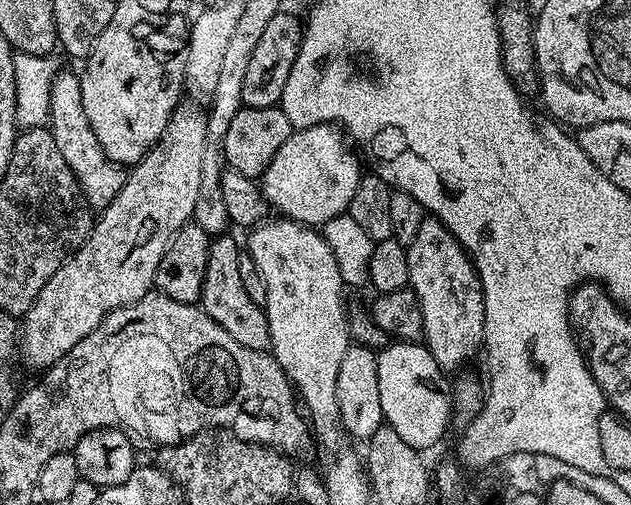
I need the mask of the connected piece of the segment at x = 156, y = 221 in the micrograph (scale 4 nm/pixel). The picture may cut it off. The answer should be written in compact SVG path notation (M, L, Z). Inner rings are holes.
M182 103L173 112L173 118L165 129L165 133L151 152L138 165L128 170L123 191L115 195L115 199L107 208L100 210L94 220L93 229L72 257L68 257L51 275L51 279L39 291L35 303L23 315L19 325L19 357L33 369L44 371L51 368L79 339L87 339L99 323L109 313L127 307L143 295L147 295L157 280L157 268L169 246L169 240L191 220L195 211L195 203L199 199L199 187L203 179L203 151L207 143L206 114L201 113L193 105Z

